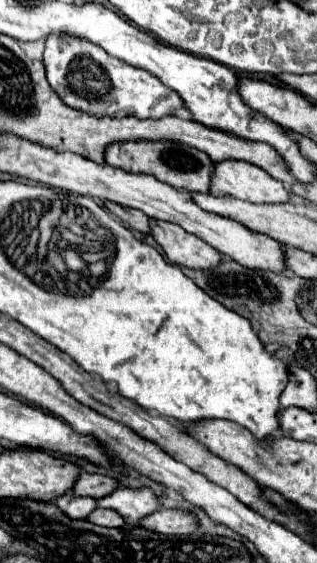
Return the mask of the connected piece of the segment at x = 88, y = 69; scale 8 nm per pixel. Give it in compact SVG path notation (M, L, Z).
M50 35L46 39L44 49L44 65L46 77L52 89L62 97L62 101L74 109L86 111L98 117L138 117L138 119L160 119L164 115L172 115L174 109L182 107L182 99L176 91L170 91L160 79L152 73L128 65L112 55L108 55L102 47L76 39L72 35Z

